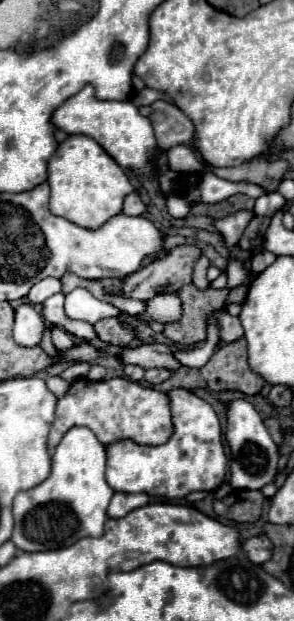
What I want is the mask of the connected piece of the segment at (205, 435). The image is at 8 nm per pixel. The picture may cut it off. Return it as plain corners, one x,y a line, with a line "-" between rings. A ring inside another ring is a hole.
171,390
173,436
161,446
139,446
131,440
107,446
107,482
115,492
143,492
155,498
185,498
191,492
211,492
225,482
227,456
221,438
221,424
205,400
189,390

